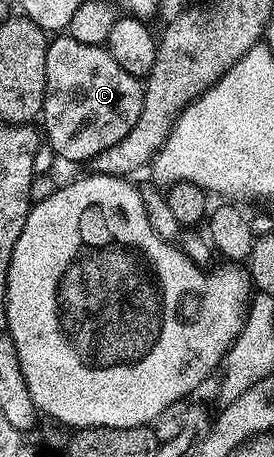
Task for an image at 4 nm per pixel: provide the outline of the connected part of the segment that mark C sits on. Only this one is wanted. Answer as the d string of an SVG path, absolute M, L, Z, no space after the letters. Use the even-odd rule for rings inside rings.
M59 34L48 43L45 54L45 98L41 113L42 135L50 144L56 157L63 160L94 161L101 150L117 146L133 130L143 109L143 85L140 77L129 74L113 62L106 47L97 44L82 44L69 34Z

